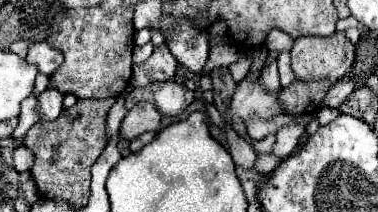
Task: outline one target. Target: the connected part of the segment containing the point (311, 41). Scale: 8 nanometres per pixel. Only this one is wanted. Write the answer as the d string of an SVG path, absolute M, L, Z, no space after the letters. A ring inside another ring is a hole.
M345 32L333 36L303 36L293 40L291 66L299 80L341 80L351 68L355 46L345 38Z

